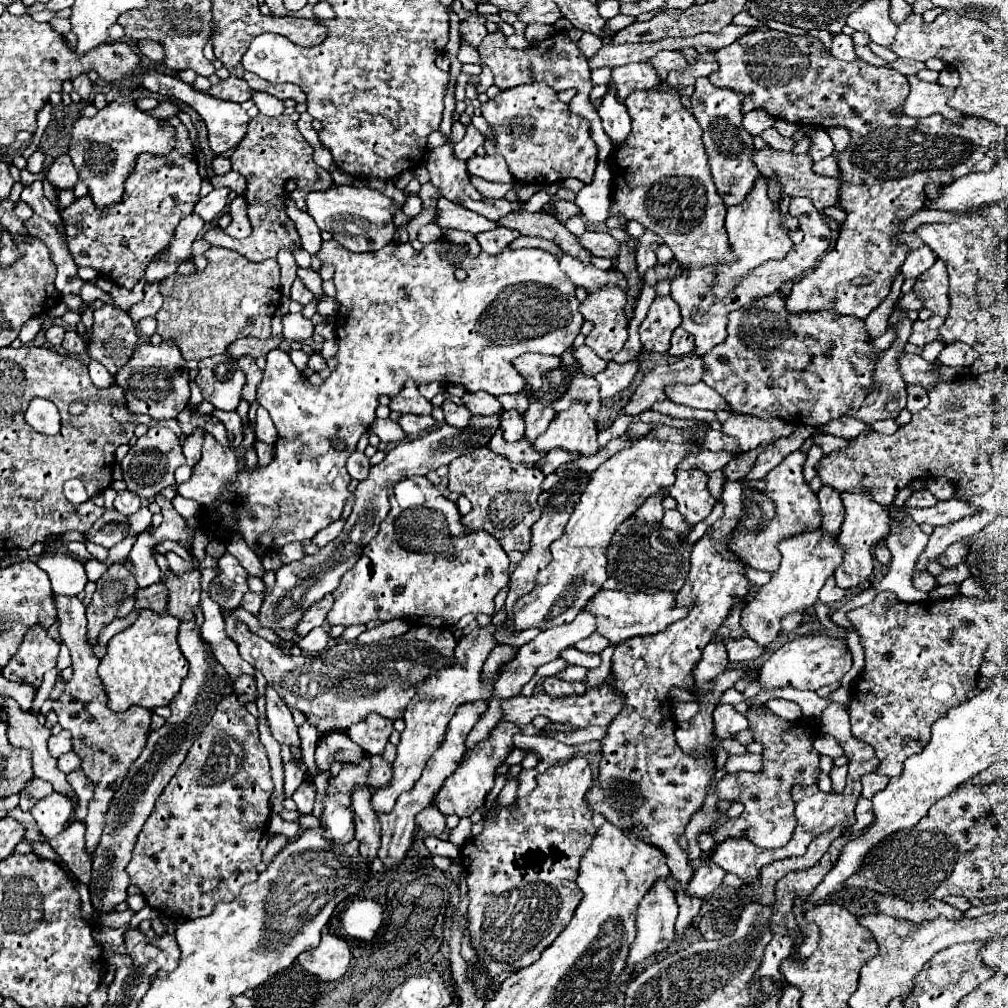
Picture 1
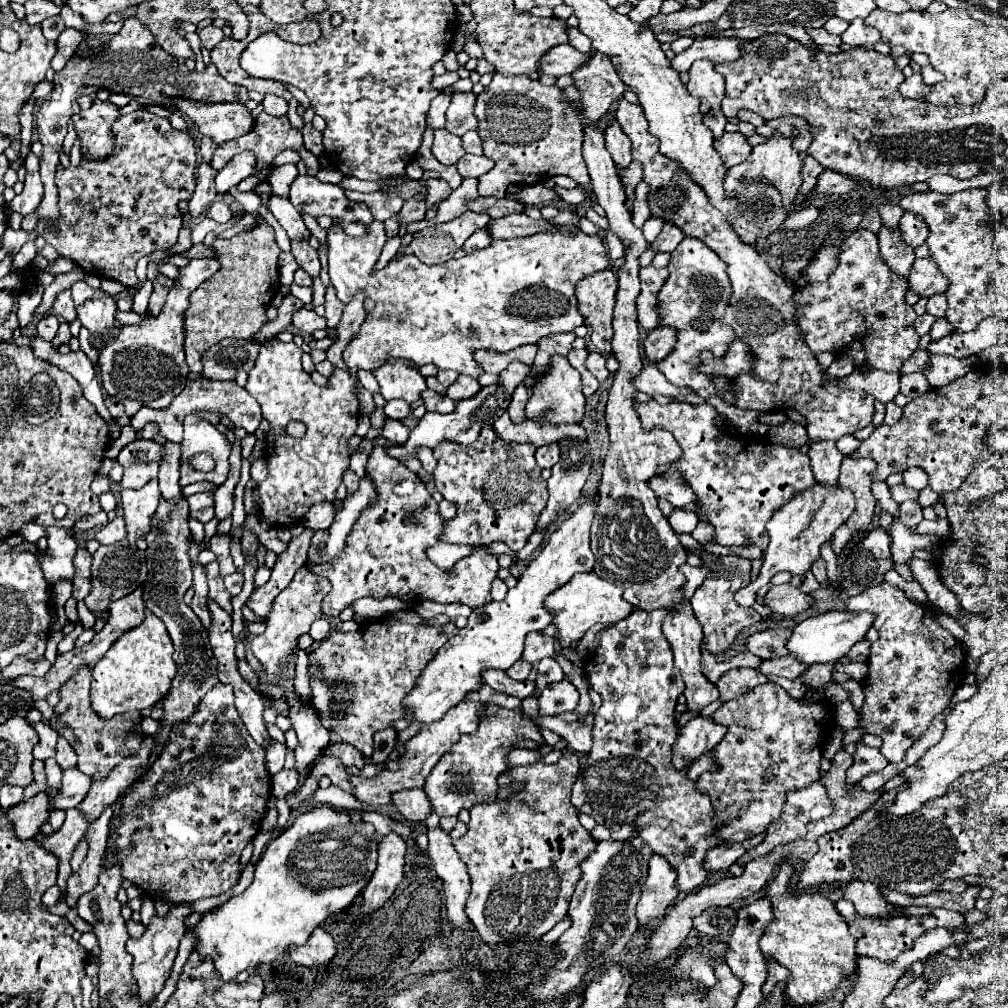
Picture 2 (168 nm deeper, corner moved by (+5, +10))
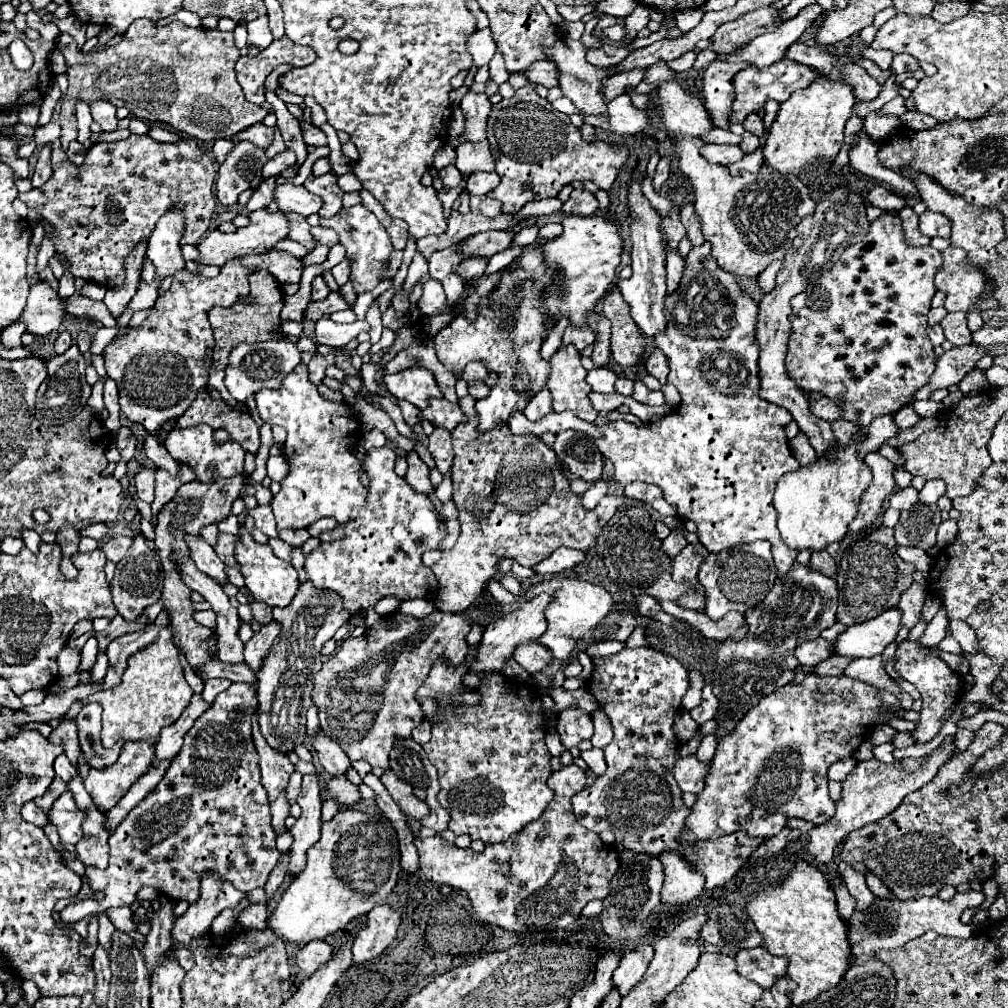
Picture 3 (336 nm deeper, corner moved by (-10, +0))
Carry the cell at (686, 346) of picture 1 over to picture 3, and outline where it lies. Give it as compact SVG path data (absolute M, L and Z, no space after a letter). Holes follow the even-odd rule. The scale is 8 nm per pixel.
M655 349L655 351L647 357L645 367L647 367L647 371L649 371L653 377L657 377L657 379L659 379L659 383L661 383L661 385L665 385L665 383L667 383L669 363L667 363L667 357L663 355L663 351Z

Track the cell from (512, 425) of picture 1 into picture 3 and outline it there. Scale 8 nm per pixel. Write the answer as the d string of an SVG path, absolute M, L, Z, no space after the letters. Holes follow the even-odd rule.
M543 387L533 399L531 399L531 403L527 403L527 407L525 407L525 417L529 419L529 421L539 421L539 419L543 419L545 415L549 415L553 411L553 407L551 407L551 393Z

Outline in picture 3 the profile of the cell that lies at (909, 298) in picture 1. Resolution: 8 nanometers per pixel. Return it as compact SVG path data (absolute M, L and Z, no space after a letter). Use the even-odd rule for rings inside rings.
M947 247L943 251L943 265L935 273L935 285L937 285L937 289L947 295L945 297L945 309L951 313L951 311L969 311L973 307L975 309L995 309L995 307L999 307L999 303L993 301L993 299L979 301L979 297L983 293L987 293L991 287L987 283L987 277L977 267L963 265L963 259L965 259L965 251L963 249Z

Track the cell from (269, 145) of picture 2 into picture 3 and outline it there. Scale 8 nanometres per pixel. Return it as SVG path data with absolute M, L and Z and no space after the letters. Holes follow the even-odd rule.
M275 127L275 139L273 139L273 143L265 149L265 155L269 157L269 159L273 159L277 153L283 153L287 147L285 147L285 143L283 143L283 139L281 139L281 131L279 131L279 127Z

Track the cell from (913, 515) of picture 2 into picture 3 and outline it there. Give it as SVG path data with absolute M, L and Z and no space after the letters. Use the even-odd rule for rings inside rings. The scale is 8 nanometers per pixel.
M917 503L909 511L901 511L901 519L895 527L895 541L897 545L929 551L937 541L939 523L941 509L937 505Z

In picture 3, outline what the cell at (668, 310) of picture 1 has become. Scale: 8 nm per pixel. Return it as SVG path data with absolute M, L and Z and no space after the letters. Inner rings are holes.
M667 249L667 295L675 293L675 287L679 287L683 269L685 261L679 257L679 253L675 249Z

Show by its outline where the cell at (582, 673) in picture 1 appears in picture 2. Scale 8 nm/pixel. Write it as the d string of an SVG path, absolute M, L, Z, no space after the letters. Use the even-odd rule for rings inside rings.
M544 659L538 663L538 673L544 675L550 683L562 679L562 667L554 659Z

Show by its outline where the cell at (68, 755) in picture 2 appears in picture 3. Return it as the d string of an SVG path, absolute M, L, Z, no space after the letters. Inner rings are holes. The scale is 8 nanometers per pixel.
M63 719L61 725L57 729L51 731L49 735L49 741L55 743L55 745L61 745L65 755L69 757L71 765L79 771L79 757L81 757L81 747L79 747L79 741L77 741L77 727L73 721L67 721Z

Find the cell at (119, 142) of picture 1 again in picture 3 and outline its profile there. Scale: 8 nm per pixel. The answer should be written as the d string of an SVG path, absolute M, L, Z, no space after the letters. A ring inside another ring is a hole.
M95 101L89 107L91 107L93 119L99 121L99 125L101 125L103 131L115 131L117 129L119 119L117 119L117 115L113 111L115 107L111 103L107 103L107 101Z

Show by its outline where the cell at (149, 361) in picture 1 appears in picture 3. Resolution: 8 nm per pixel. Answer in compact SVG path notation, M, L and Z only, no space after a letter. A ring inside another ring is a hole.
M231 259L221 267L219 275L213 279L193 275L187 269L175 273L171 287L155 301L153 313L139 327L135 327L127 337L115 339L105 347L105 353L103 353L105 369L107 369L107 375L117 383L119 405L129 421L141 423L151 435L155 435L165 423L181 417L183 411L187 411L187 407L195 401L197 391L207 385L207 377L209 377L207 369L211 367L211 347L215 339L213 339L211 325L207 321L207 313L213 305L229 307L235 301L245 299L249 289L247 275L251 271L255 271L255 267L247 269L241 263L237 263L237 259Z

